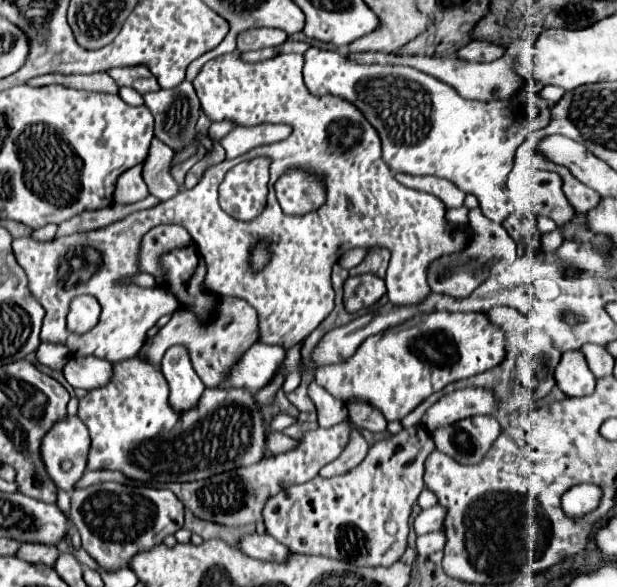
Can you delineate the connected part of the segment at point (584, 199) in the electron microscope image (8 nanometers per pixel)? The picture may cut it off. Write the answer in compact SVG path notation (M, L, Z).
M537 159L537 169L549 169L553 173L561 175L565 197L569 197L569 203L575 209L575 213L587 213L589 209L593 209L599 203L601 197L597 195L597 191L593 191L587 185L583 185L581 181L577 181L565 167L547 163L545 159Z

